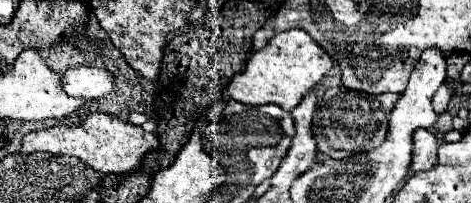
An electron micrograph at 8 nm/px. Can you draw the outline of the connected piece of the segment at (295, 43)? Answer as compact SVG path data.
M290 29L274 35L260 51L252 53L242 73L236 73L228 85L228 93L234 101L244 105L280 105L284 111L292 111L304 95L318 85L318 81L330 71L332 57L302 29Z

